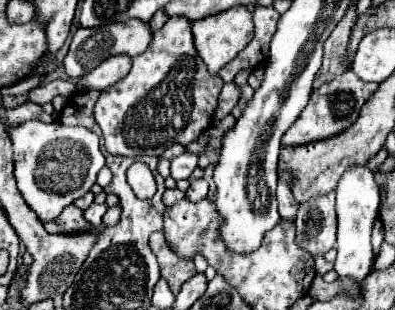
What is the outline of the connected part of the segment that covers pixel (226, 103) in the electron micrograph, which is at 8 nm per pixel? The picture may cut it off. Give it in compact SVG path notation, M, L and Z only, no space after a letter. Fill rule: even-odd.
M225 83L223 89L221 89L221 95L219 95L219 105L217 105L217 111L215 111L215 119L223 119L225 115L229 115L231 109L239 103L239 97L241 97L239 85Z

